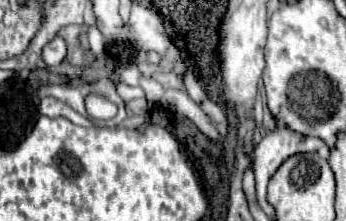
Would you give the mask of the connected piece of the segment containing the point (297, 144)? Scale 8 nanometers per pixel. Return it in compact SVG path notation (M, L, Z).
M277 127L275 131L267 133L263 141L255 149L255 177L257 177L257 197L259 203L265 205L267 195L267 183L287 161L287 157L297 153L315 153L319 149L325 149L325 143L317 137L305 137L295 131L289 131L287 127Z

